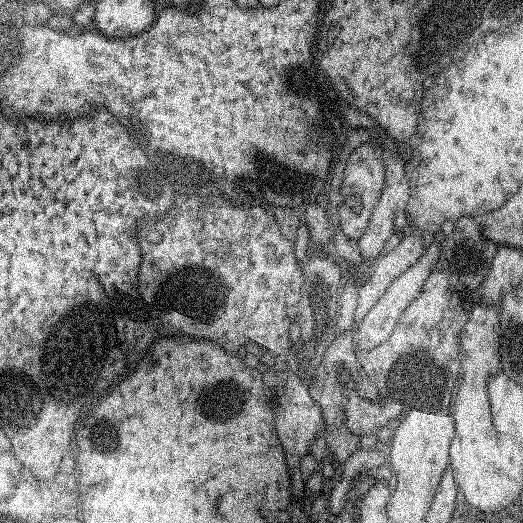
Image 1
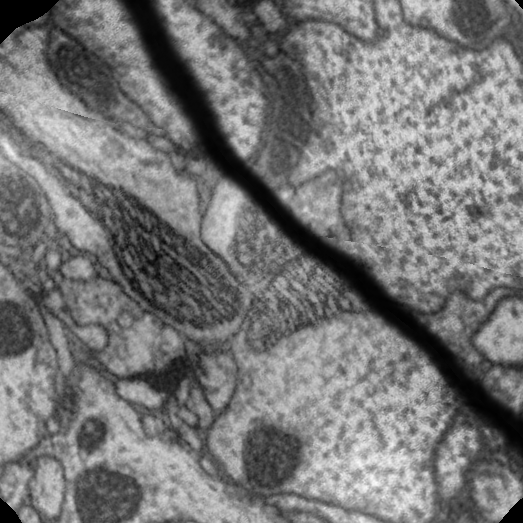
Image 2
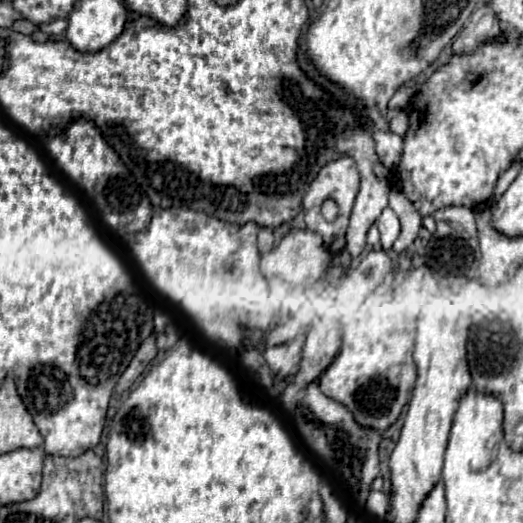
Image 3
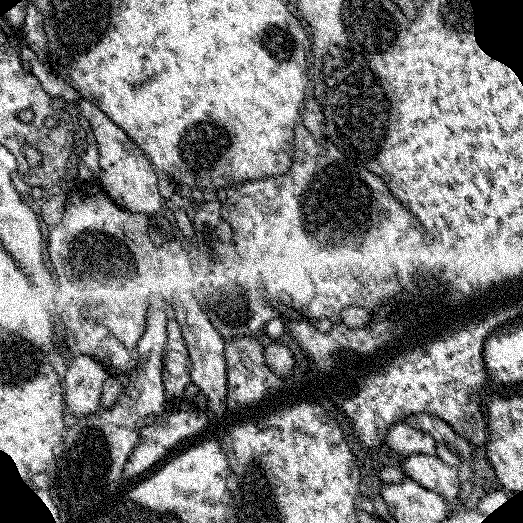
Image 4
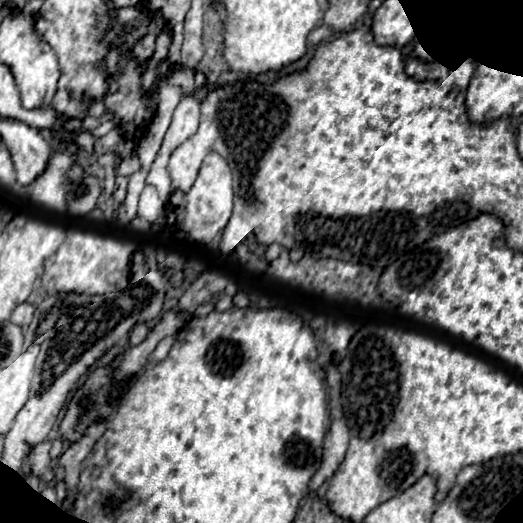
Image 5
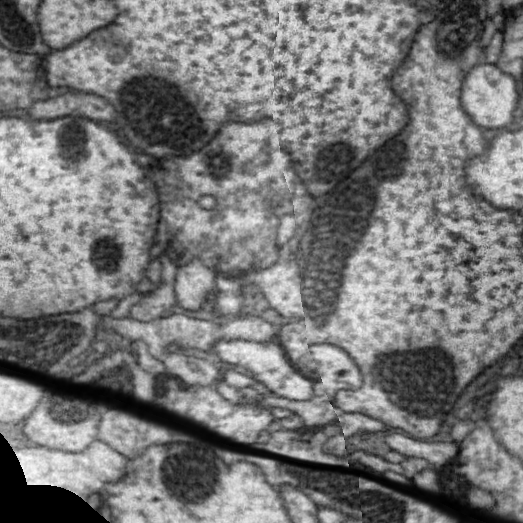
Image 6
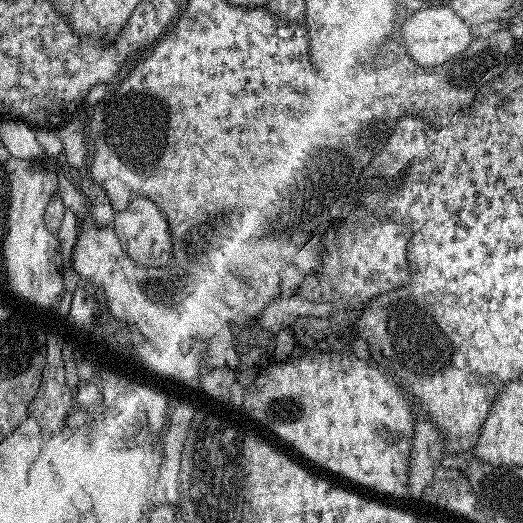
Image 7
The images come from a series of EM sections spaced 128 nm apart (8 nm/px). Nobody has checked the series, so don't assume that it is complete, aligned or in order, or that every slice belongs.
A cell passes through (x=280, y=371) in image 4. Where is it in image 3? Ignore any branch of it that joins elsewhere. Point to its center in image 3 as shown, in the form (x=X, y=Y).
(x=299, y=256)

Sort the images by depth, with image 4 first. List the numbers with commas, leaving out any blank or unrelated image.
4, 1, 3, 5, 6, 7, 2

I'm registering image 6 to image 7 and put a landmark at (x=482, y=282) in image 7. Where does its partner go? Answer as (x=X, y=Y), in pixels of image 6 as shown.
(x=216, y=49)

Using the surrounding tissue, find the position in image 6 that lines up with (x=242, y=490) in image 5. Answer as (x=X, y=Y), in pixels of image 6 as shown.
(x=13, y=173)

